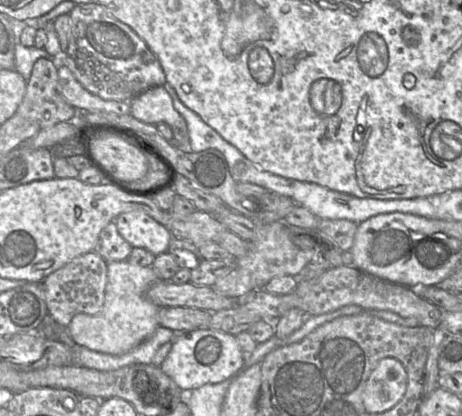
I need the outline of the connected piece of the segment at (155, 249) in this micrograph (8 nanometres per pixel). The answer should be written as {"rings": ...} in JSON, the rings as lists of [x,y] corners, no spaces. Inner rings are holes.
{"rings":[[[142,211],[120,214],[114,220],[120,235],[133,247],[145,248],[155,256],[168,251],[170,230]]]}

